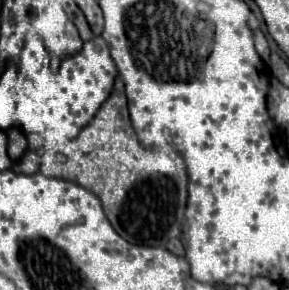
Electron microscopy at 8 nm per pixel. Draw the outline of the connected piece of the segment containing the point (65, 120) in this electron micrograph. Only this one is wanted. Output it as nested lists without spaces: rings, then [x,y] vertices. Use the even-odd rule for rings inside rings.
[[[96,36],[84,44],[82,52],[66,58],[56,74],[50,72],[50,56],[46,54],[44,46],[40,42],[28,42],[28,46],[22,50],[16,78],[30,80],[30,98],[36,100],[36,106],[46,110],[46,142],[62,144],[70,138],[76,138],[80,128],[94,118],[100,104],[110,96],[116,74],[118,72],[108,44],[102,36]]]

